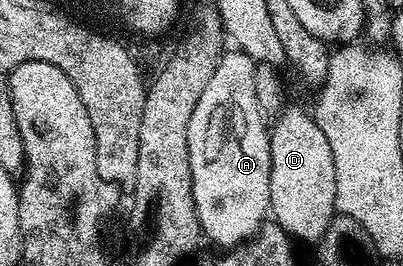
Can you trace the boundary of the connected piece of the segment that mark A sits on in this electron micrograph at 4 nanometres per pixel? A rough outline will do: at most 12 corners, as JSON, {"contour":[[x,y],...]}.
{"contour":[[225,50],[190,117],[194,209],[216,249],[270,215],[256,64]]}

